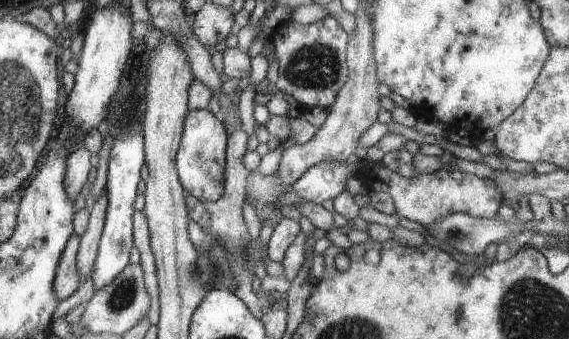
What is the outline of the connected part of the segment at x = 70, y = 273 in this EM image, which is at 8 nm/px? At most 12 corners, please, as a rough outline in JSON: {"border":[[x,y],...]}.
{"border":[[74,235],[62,252],[54,278],[60,301],[81,286],[76,264],[80,237]]}

